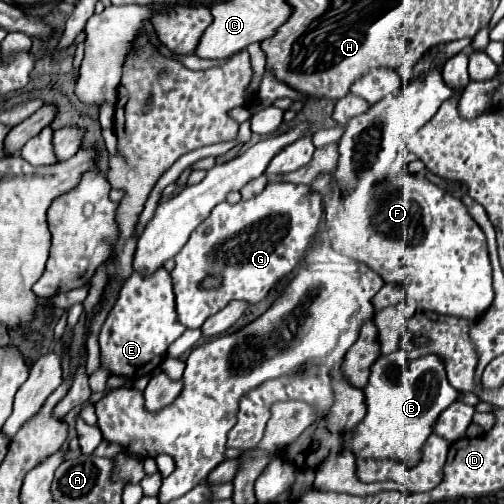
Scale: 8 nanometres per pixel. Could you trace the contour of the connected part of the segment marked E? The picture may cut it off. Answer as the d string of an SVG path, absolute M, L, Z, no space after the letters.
M160 268L152 274L134 270L120 290L120 298L108 314L100 332L100 354L110 374L138 378L160 366L168 346L186 330L174 310L174 292L170 272Z

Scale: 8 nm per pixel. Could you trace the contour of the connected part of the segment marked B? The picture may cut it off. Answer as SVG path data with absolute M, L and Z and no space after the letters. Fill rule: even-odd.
M438 354L420 356L410 360L404 368L396 364L396 356L380 356L370 366L370 380L364 388L368 414L352 430L348 448L356 458L396 458L414 466L420 460L424 440L432 434L432 426L442 410L458 398L458 390L446 378L444 360ZM428 382L428 388L426 388Z

